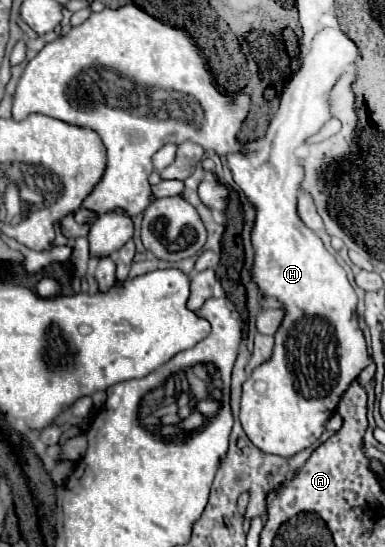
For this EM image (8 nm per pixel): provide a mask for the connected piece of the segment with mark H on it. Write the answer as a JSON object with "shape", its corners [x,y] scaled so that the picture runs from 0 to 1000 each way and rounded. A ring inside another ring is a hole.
{"shape":[[[881,49],[834,53],[813,68],[808,90],[787,104],[782,122],[761,133],[756,148],[745,152],[730,174],[730,192],[709,221],[699,225],[688,250],[636,261],[631,280],[590,283],[610,335],[668,382],[668,404],[652,426],[662,448],[657,506],[688,543],[714,543],[740,558],[735,590],[714,609],[714,642],[704,660],[673,667],[631,700],[621,766],[647,803],[678,824],[714,828],[730,835],[761,835],[834,799],[855,762],[870,755],[870,744],[901,715],[906,700],[958,664],[948,616],[927,590],[927,539],[912,517],[901,514],[896,492],[844,455],[839,441],[782,404],[771,386],[771,356],[787,335],[787,298],[766,283],[766,272],[792,265],[797,254],[829,243],[829,236],[860,218],[860,166],[891,133],[917,133],[917,139],[925,139],[927,108],[932,86],[901,60],[891,60]]]}

